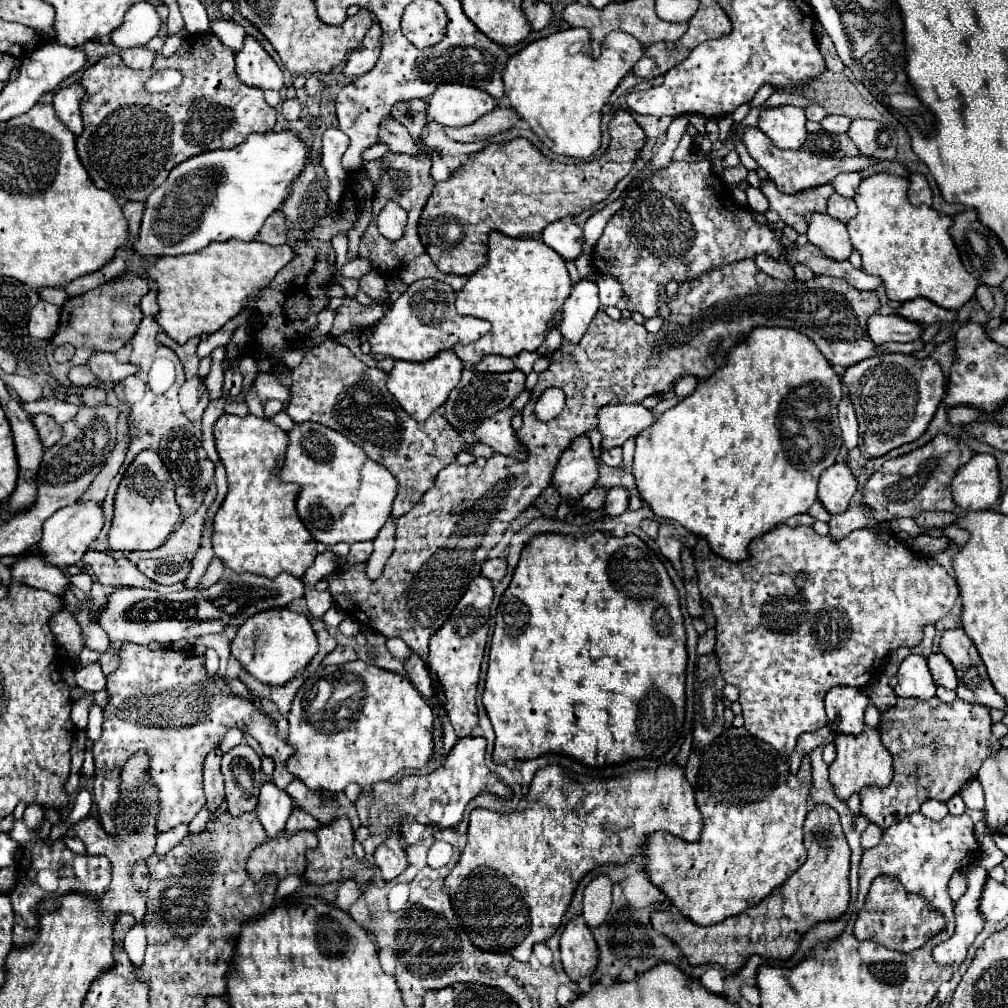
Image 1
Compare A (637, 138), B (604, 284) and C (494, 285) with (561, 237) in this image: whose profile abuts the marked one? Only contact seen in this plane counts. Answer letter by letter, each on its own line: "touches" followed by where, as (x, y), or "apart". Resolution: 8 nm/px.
A: touches (553, 221)
B: apart
C: touches (551, 248)

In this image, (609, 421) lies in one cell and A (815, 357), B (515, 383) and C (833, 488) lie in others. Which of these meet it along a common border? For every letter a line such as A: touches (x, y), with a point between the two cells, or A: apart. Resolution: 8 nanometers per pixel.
A: touches (646, 427)
B: apart
C: apart

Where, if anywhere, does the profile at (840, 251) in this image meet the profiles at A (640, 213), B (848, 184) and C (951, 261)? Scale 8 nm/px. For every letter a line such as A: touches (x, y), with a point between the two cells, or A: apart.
A: touches (825, 253)
B: apart
C: touches (849, 236)

